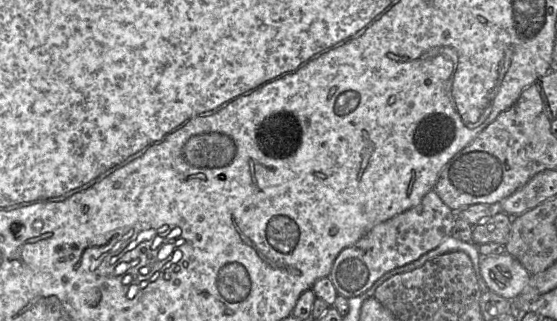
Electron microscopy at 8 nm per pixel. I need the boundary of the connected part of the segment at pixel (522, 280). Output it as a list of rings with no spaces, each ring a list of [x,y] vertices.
[[[512,255],[482,256],[480,270],[488,288],[512,301],[528,285],[531,274]]]

